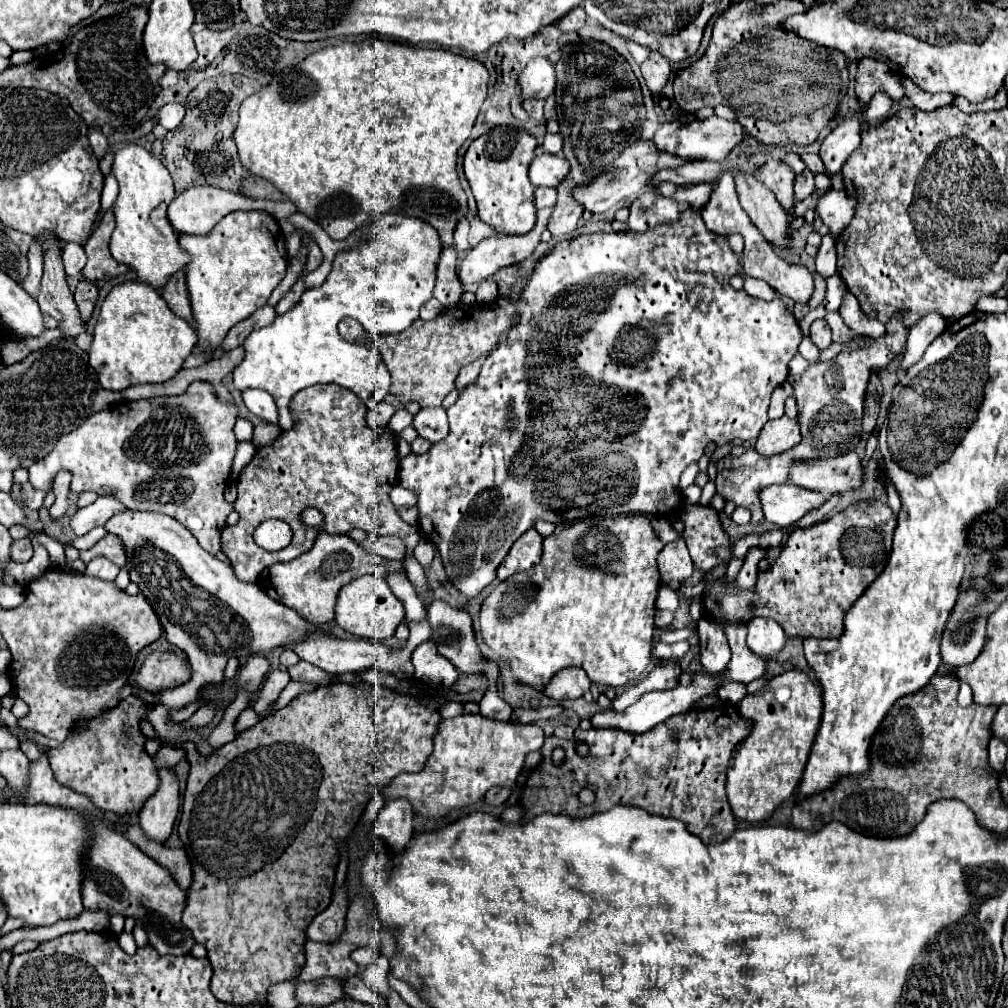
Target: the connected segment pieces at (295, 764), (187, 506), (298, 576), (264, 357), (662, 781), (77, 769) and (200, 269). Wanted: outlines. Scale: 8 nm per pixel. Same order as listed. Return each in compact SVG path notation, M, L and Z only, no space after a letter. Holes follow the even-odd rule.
M334 683L320 687L316 693L302 693L296 699L292 699L284 709L276 711L274 715L268 715L260 719L254 727L246 729L244 733L238 733L234 741L226 743L220 747L208 761L198 753L195 745L187 742L173 746L176 749L184 749L192 765L186 793L184 793L184 807L182 807L182 817L178 825L180 839L184 843L184 849L188 851L188 857L192 861L194 869L194 883L188 889L188 903L184 909L184 925L192 931L196 943L206 945L208 949L208 959L214 967L214 977L212 977L212 993L216 999L222 999L224 1003L234 1003L234 1005L250 1005L250 1003L260 1003L266 1001L266 991L272 983L282 983L286 979L294 979L300 969L304 967L304 943L306 943L306 929L312 919L322 913L330 901L332 901L332 889L334 889L334 875L336 875L336 865L340 861L340 851L338 851L338 839L348 839L352 835L354 827L364 815L364 809L372 795L382 791L396 775L400 773L420 773L432 755L432 737L436 735L436 729L442 721L438 709L440 705L448 701L458 701L458 703L468 703L468 701L478 701L484 693L484 687L474 691L474 693L456 693L456 691L442 691L434 697L418 699L412 695L398 693L388 687L374 687L370 683Z
M194 381L186 393L178 397L154 397L132 403L122 403L88 417L80 427L62 435L46 457L28 467L34 489L48 491L52 475L60 469L72 473L72 493L96 491L98 495L112 495L132 511L158 511L180 521L196 541L212 555L220 551L220 533L226 525L234 505L224 501L232 459L236 453L234 423L238 411L232 403L220 403L214 387L208 381Z
M318 533L314 547L288 563L274 563L258 577L258 585L278 603L284 603L314 625L334 621L334 605L342 585L374 571L374 555L348 535Z
M376 215L374 223L364 227L362 243L350 251L342 251L336 255L332 263L332 271L328 279L314 289L306 289L306 293L300 297L300 301L284 315L278 315L272 325L262 327L248 335L248 339L242 343L246 349L244 361L232 371L236 389L244 391L248 387L264 389L268 391L278 407L278 425L280 429L292 427L290 417L290 399L294 393L312 387L316 383L336 383L344 389L350 389L354 395L358 395L368 409L376 407L390 389L390 373L384 367L384 361L380 361L380 351L376 349L376 343L348 343L338 333L338 323L344 317L354 317L362 323L364 331L370 339L402 333L408 329L416 319L420 307L432 297L434 281L436 281L436 263L442 253L442 243L438 237L438 231L418 219L418 217L404 217L404 215Z
M726 701L724 705L670 717L648 733L624 733L622 729L576 729L576 739L582 739L590 747L588 757L576 755L574 741L564 741L552 735L540 749L542 761L528 775L522 789L522 821L532 821L542 813L568 815L572 819L590 817L622 803L686 823L686 829L700 837L704 845L722 843L732 835L736 823L724 791L726 769L734 747L748 737L750 729L752 721L740 715L738 705ZM554 747L562 747L566 751L566 761L560 767L552 765L550 759ZM582 789L594 791L596 801L592 805L584 805L578 799Z
M130 695L114 709L90 719L84 725L84 731L48 751L48 761L56 781L80 795L88 795L88 799L102 811L118 815L138 813L144 801L156 793L160 783L154 761L144 751L146 737L140 731L140 721L146 719L148 713L150 705L144 699Z
M234 211L208 235L182 233L178 243L192 255L186 267L186 285L200 337L198 347L216 349L236 323L266 305L270 293L282 281L288 263L284 233L278 221L266 211Z

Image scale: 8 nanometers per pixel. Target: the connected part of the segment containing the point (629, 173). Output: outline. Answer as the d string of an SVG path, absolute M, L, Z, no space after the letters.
M640 139L636 145L628 147L614 163L608 171L604 171L598 179L582 185L582 187L576 187L574 189L574 197L586 207L586 211L592 211L592 213L606 213L610 207L614 207L618 201L624 201L624 199L636 199L638 197L638 191L648 185L650 177L660 171L660 169L668 169L668 167L678 167L682 165L684 161L680 161L676 155L668 155L668 153L656 153L656 147L652 141L644 141Z

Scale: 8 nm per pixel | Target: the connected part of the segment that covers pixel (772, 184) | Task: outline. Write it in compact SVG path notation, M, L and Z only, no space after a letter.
M771 159L759 168L754 177L776 195L784 211L794 207L794 173L790 167Z

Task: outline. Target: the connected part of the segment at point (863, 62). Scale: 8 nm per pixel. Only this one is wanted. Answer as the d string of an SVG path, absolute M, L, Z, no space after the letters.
M860 59L856 73L856 95L860 103L866 107L876 91L888 93L896 103L904 97L904 89L900 79L888 69L886 63L876 59Z

